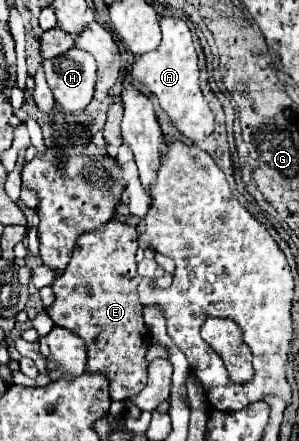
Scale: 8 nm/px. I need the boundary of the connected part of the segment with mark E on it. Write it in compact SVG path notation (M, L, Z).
M111 218L97 230L83 232L75 242L71 262L63 276L53 282L55 302L47 308L55 326L77 334L87 346L85 372L105 374L111 400L127 400L139 394L147 384L145 354L149 348L149 330L143 324L137 286L141 282L135 264L137 230Z

